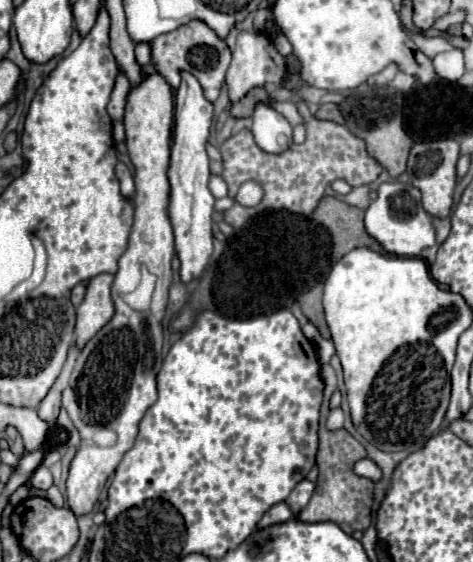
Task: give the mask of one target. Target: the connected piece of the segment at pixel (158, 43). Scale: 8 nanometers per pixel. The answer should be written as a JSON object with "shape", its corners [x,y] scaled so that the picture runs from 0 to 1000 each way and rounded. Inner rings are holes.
{"shape":[[[406,36],[355,60],[330,64],[321,71],[321,107],[326,107],[330,125],[355,142],[355,149],[364,157],[376,157],[385,125],[406,128],[419,139],[419,146],[427,149],[431,171],[444,181],[452,181],[465,167],[469,149],[474,149],[474,135],[486,117],[490,96],[486,96],[482,78],[444,46],[436,46],[427,36]]]}

